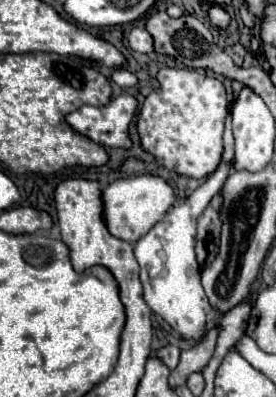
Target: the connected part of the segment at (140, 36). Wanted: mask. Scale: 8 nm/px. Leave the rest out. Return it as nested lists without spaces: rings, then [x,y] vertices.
[[[133,27],[127,35],[127,41],[129,41],[129,47],[137,53],[151,53],[153,51],[151,35],[141,27]]]

